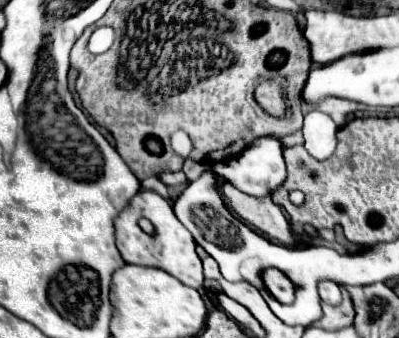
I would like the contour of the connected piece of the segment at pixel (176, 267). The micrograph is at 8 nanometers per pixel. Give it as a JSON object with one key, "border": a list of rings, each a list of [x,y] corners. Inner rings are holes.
{"border":[[[141,189],[133,197],[133,201],[129,201],[127,207],[117,215],[113,225],[115,225],[115,243],[117,243],[117,249],[125,263],[157,267],[157,269],[167,271],[169,275],[173,275],[187,287],[193,287],[193,289],[203,287],[203,269],[201,269],[201,259],[195,253],[195,241],[193,241],[191,233],[179,223],[171,205],[161,195],[157,195],[155,191]],[[141,217],[145,217],[153,223],[153,227],[155,227],[153,235],[147,235],[137,225],[137,221]]]}

